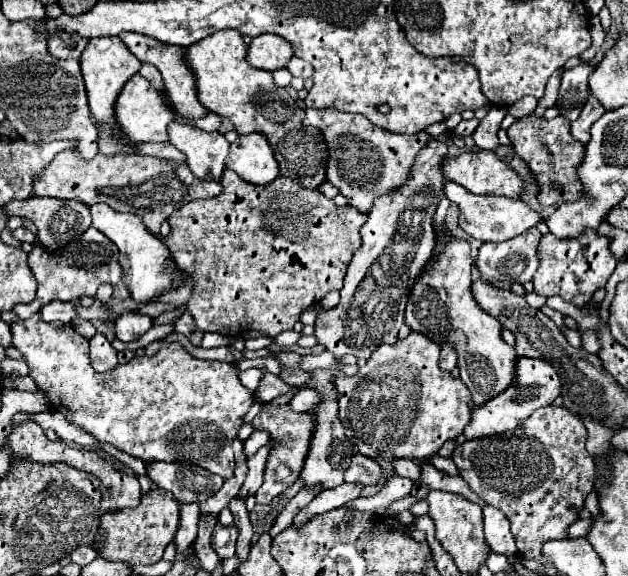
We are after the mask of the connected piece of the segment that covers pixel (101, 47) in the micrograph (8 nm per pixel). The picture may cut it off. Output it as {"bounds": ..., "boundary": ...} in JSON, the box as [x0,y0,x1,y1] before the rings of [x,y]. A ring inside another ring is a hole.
{"bounds":[80,37,140,155],"boundary":[[[104,37],[104,39],[90,39],[88,47],[84,49],[82,57],[80,57],[80,65],[82,65],[82,73],[84,73],[84,83],[86,83],[86,91],[88,91],[88,103],[90,103],[90,111],[92,111],[92,119],[98,127],[98,145],[100,145],[100,153],[102,155],[116,155],[116,153],[134,153],[136,145],[132,141],[126,139],[126,135],[122,135],[116,117],[114,117],[114,103],[116,97],[120,95],[124,83],[138,73],[140,69],[140,61],[128,51],[128,47],[124,47],[124,43],[120,43],[118,37]]]}

